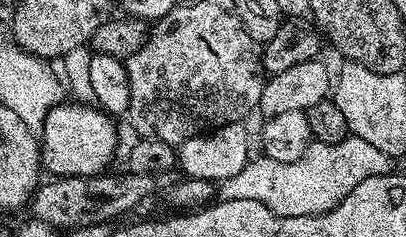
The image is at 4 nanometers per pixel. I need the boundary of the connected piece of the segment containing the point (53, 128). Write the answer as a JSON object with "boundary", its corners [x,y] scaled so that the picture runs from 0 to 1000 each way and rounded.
{"boundary":[[[158,426],[128,451],[101,540],[101,688],[135,747],[249,738],[276,696],[288,629],[288,519],[241,447]]]}

